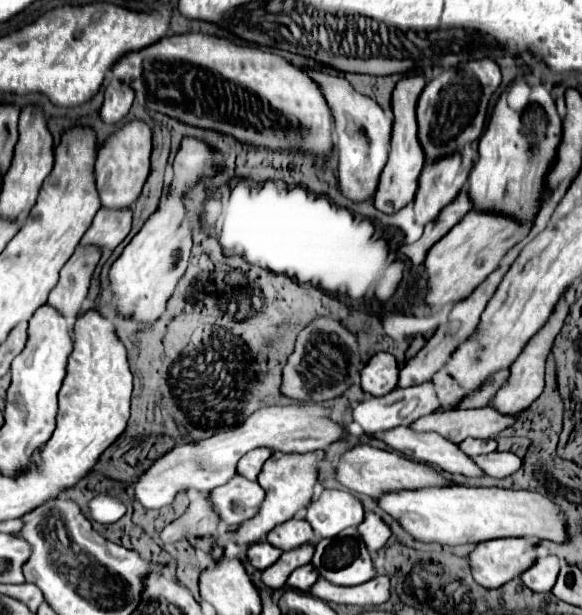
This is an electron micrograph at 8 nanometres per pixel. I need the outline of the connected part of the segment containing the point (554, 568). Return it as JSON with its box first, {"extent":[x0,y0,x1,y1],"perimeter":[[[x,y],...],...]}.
{"extent":[521,555,559,593],"perimeter":[[[549,555],[549,557],[539,557],[533,567],[523,571],[521,581],[525,587],[529,587],[535,593],[547,593],[555,585],[559,573],[559,559]]]}

